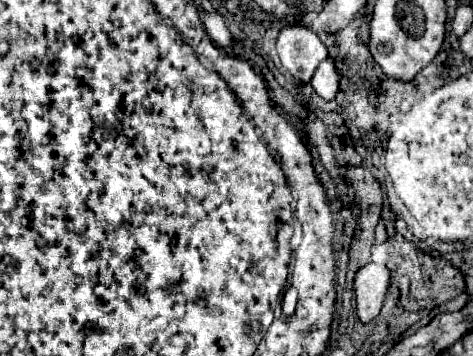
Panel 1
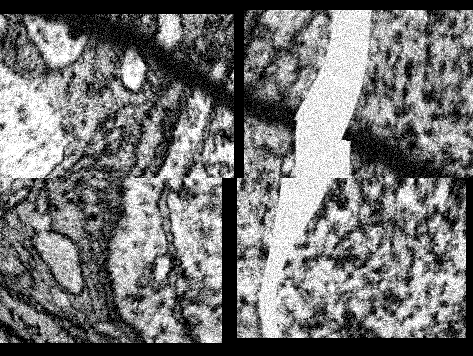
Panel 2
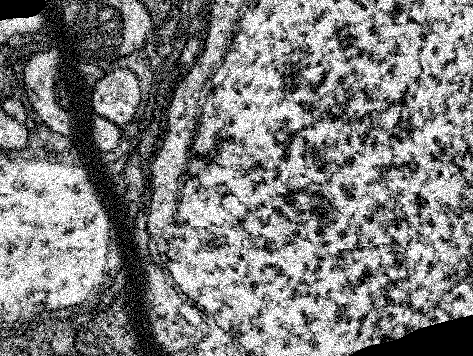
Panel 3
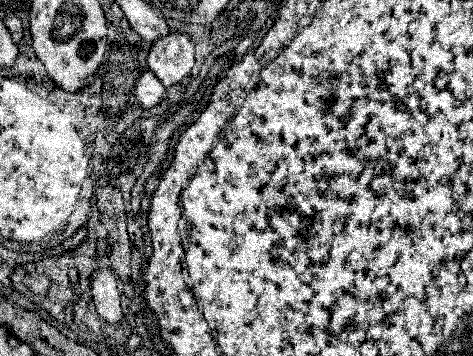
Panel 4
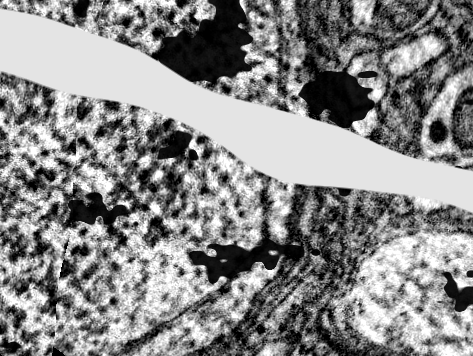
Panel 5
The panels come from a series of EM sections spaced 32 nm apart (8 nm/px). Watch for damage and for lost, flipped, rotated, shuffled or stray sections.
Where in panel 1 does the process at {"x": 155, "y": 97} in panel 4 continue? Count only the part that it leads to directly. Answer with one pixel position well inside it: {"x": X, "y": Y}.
{"x": 326, "y": 82}

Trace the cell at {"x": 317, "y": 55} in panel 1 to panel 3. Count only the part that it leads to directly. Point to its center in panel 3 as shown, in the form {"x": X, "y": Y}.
{"x": 115, "y": 97}

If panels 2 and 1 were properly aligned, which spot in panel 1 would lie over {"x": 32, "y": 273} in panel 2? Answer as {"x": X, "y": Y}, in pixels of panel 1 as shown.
{"x": 400, "y": 301}

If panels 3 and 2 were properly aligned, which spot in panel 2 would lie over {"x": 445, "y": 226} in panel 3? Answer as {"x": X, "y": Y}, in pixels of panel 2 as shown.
{"x": 421, "y": 267}

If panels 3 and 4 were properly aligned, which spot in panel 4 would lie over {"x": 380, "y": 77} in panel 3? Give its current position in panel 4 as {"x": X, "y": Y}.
{"x": 403, "y": 131}

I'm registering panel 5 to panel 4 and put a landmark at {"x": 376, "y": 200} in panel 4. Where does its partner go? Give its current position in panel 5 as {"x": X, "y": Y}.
{"x": 102, "y": 134}

